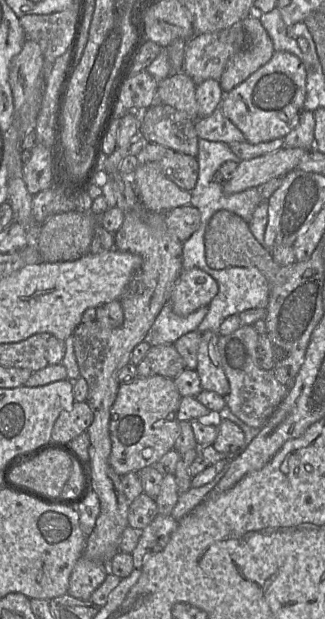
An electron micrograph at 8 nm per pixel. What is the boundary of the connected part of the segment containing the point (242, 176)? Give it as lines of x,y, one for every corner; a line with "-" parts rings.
283,146
273,153
241,160
233,176
223,183
226,194
257,188
274,177
283,177
294,170
308,150

